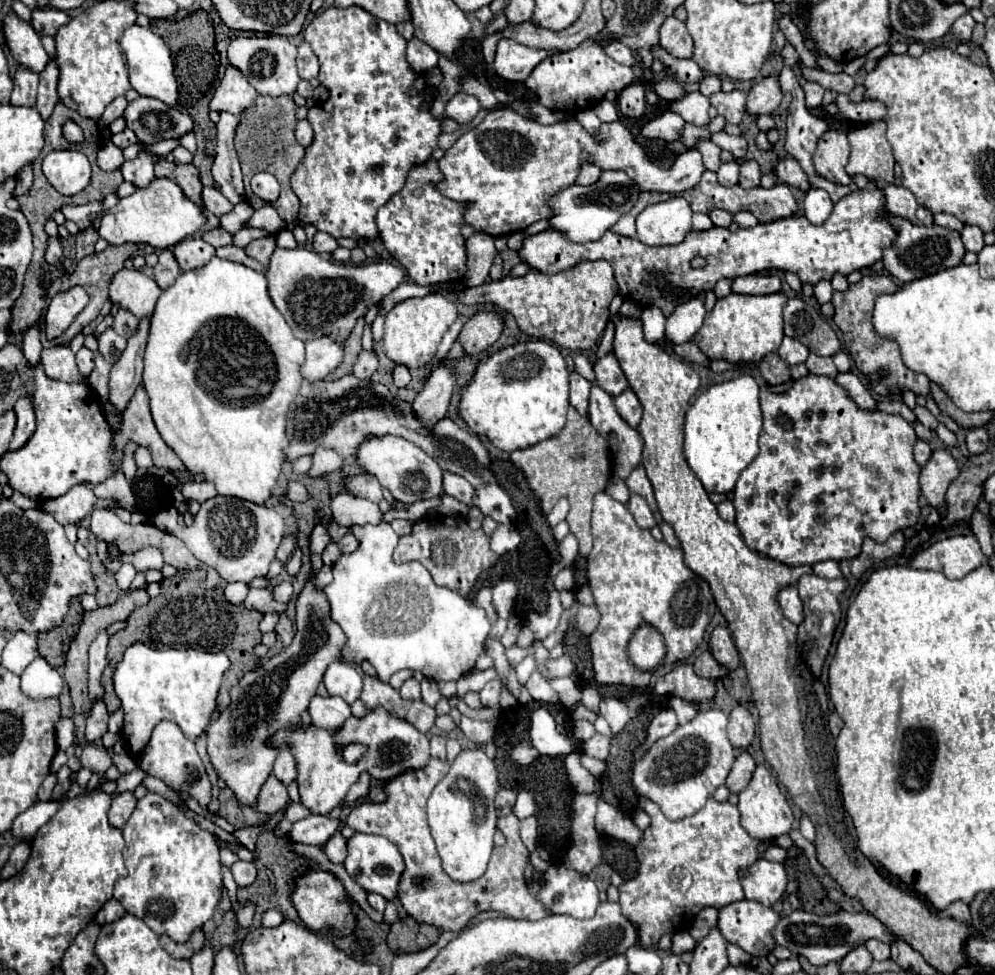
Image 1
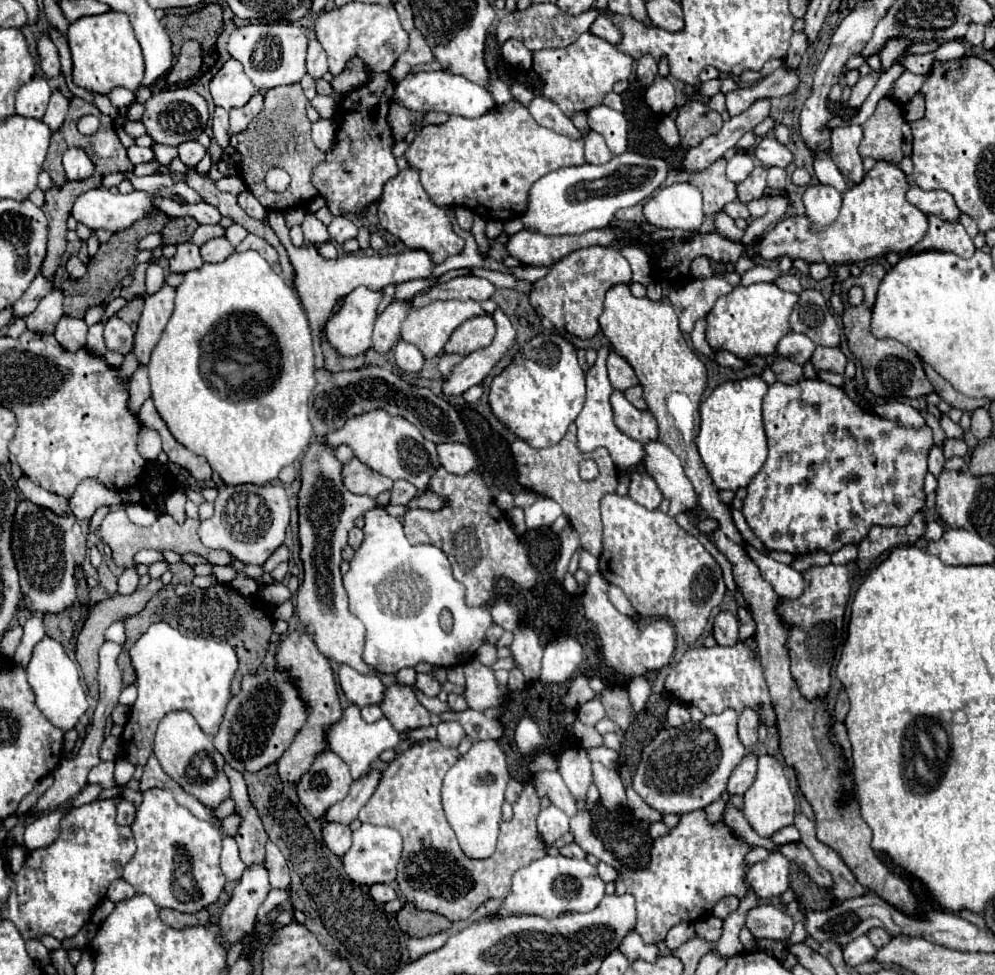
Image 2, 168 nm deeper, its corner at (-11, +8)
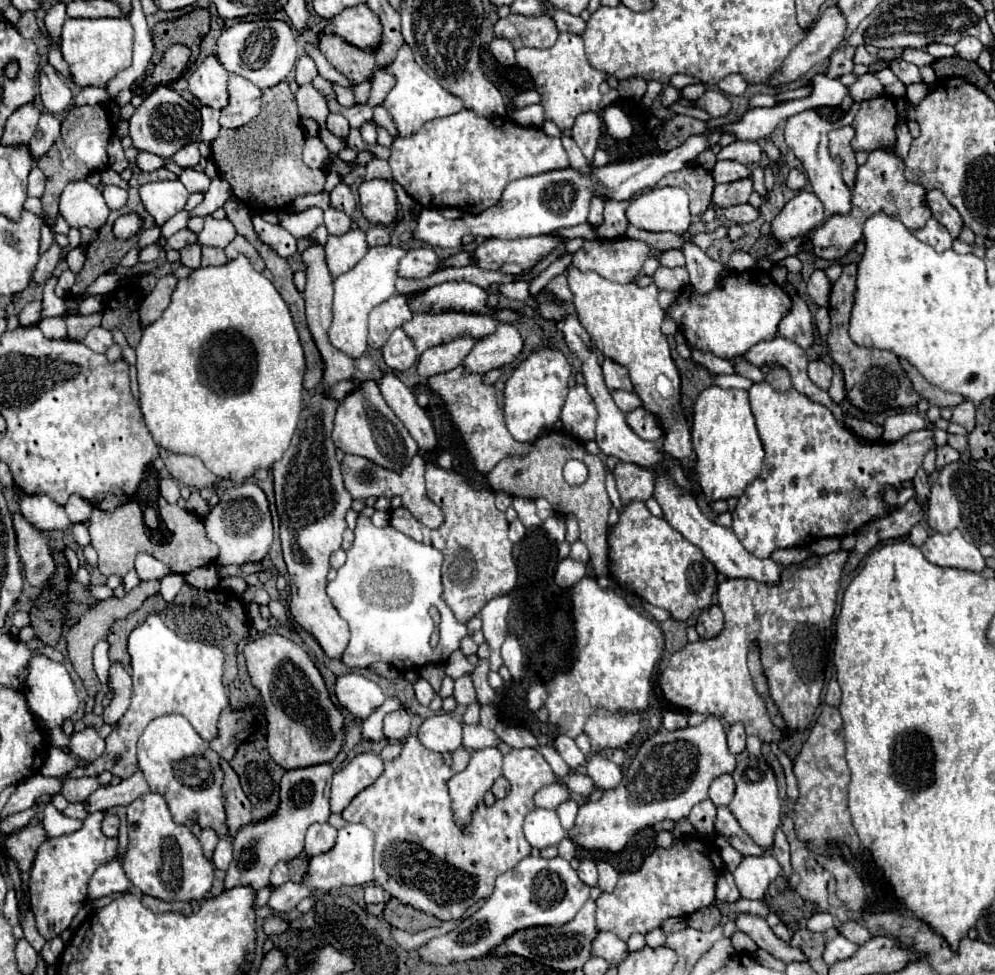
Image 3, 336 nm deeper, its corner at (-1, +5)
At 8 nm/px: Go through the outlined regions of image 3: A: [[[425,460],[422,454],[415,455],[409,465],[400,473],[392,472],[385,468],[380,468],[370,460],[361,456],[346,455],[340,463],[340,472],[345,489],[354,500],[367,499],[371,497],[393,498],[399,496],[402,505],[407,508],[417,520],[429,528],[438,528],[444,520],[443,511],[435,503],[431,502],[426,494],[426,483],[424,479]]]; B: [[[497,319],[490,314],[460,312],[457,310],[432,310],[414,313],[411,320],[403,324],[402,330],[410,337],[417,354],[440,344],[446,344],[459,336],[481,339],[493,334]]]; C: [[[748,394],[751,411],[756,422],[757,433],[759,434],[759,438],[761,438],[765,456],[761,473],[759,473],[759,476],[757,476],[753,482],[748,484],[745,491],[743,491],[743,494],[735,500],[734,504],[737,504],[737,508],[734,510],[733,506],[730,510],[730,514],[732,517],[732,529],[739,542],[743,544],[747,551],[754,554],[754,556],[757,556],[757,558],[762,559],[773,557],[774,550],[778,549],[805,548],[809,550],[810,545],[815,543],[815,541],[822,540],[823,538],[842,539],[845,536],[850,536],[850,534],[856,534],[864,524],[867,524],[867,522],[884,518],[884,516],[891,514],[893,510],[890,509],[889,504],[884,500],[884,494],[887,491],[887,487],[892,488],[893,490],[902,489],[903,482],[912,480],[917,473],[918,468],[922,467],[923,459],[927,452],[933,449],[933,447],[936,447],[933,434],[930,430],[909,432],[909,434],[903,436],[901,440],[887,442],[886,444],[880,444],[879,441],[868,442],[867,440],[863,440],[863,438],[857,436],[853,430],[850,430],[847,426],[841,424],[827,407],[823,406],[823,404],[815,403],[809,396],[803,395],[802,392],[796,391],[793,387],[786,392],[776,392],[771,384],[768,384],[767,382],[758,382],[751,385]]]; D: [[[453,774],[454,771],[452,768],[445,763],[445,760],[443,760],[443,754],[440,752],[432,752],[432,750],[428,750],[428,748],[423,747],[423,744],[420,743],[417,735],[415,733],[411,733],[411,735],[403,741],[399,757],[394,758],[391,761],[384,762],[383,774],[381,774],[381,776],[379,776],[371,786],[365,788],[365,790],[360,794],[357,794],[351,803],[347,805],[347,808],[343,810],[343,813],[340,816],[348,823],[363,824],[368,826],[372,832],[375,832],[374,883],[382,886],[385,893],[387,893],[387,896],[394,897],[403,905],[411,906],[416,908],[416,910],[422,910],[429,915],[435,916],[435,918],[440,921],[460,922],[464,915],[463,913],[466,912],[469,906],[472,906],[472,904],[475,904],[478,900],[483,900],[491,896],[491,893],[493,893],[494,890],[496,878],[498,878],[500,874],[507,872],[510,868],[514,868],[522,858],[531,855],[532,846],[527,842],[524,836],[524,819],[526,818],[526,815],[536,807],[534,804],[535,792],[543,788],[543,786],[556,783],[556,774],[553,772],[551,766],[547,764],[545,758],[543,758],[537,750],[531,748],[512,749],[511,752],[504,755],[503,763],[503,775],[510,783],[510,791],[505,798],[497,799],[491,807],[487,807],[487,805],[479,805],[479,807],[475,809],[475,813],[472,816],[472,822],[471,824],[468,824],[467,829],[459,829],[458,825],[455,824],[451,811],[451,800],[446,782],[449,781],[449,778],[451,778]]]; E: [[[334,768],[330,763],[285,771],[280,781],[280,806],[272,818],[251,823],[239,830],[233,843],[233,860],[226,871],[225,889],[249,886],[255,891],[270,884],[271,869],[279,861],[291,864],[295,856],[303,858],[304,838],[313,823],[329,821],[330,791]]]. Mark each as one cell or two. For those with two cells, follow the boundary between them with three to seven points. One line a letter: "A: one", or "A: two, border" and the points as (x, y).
A: one
B: one
C: one
D: one
E: one

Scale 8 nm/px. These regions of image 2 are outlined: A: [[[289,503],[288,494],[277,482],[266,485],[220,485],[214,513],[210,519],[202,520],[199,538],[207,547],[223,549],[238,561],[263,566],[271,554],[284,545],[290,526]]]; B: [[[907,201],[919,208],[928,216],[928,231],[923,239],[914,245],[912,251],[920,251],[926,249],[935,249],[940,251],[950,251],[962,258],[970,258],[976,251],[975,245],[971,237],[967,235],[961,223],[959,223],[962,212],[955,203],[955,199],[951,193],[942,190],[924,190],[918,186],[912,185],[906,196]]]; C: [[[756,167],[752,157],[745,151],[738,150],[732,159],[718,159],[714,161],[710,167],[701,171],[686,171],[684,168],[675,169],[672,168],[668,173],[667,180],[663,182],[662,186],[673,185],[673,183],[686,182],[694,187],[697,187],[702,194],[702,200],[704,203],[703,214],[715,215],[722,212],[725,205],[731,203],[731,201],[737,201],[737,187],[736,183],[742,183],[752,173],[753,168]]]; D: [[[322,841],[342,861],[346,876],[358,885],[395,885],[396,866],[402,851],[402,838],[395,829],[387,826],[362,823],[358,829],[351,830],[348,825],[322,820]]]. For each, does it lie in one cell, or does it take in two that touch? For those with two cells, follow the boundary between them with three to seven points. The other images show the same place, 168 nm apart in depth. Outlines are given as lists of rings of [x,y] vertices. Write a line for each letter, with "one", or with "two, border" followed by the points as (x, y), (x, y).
A: one
B: two, border (927, 215), (935, 214), (945, 220), (957, 222)
C: two, border (727, 160), (725, 163), (725, 175), (735, 184)
D: two, border (352, 830), (351, 843), (340, 858)

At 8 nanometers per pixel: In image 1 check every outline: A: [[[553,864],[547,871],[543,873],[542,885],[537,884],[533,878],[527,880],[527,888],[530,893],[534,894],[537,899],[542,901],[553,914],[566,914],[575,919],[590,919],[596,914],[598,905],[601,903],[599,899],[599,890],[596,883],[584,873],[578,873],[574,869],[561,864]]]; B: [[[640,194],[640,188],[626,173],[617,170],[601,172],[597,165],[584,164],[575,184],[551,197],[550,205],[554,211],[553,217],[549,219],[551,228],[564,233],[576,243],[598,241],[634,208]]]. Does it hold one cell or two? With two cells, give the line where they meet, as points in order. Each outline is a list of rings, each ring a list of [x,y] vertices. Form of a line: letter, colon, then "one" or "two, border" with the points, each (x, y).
A: one
B: two, border (601, 172), (599, 179), (591, 185), (575, 184)

